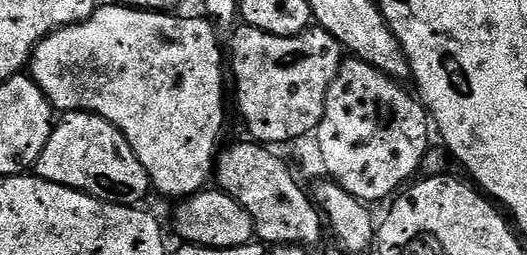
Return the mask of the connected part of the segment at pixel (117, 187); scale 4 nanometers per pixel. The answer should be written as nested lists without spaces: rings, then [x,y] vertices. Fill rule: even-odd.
[[[66,113],[54,124],[51,139],[47,139],[47,147],[43,147],[43,155],[37,160],[35,173],[44,181],[79,189],[112,205],[137,207],[151,193],[147,171],[143,171],[143,163],[139,163],[127,139],[107,123],[107,119],[93,113]]]

